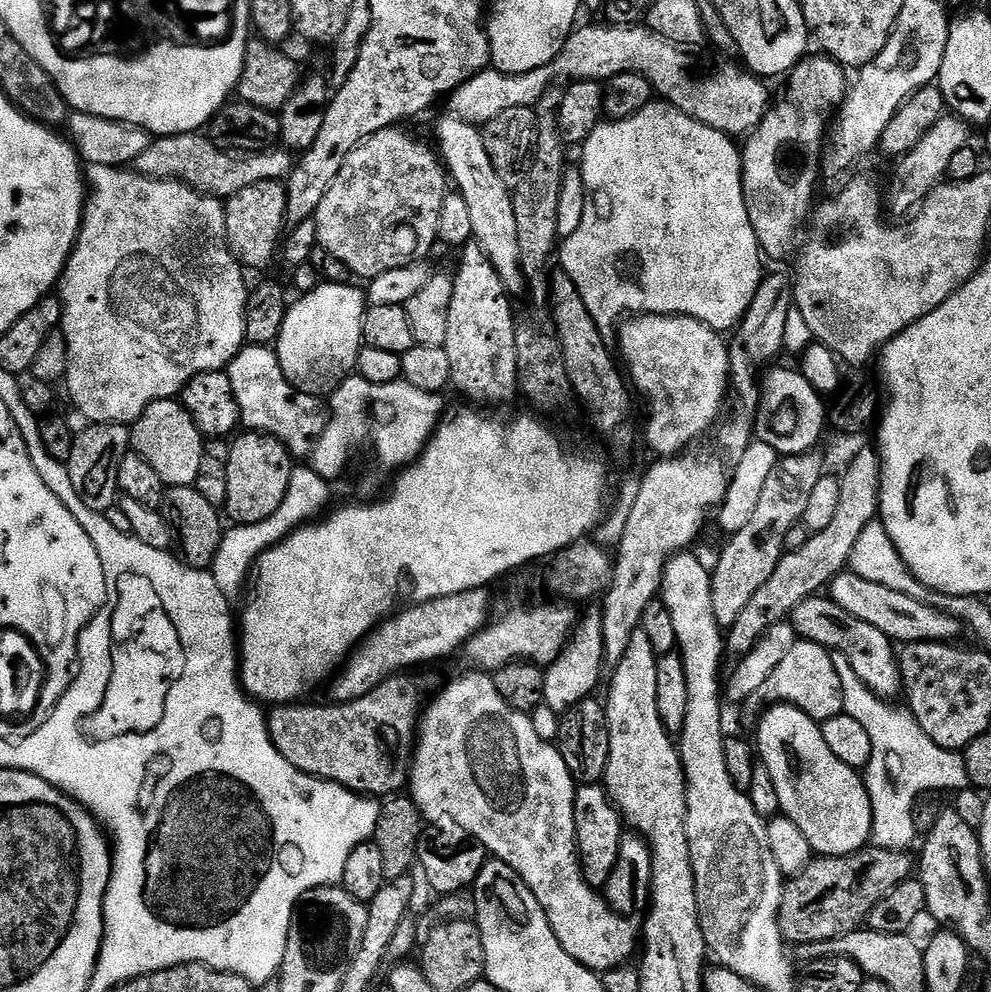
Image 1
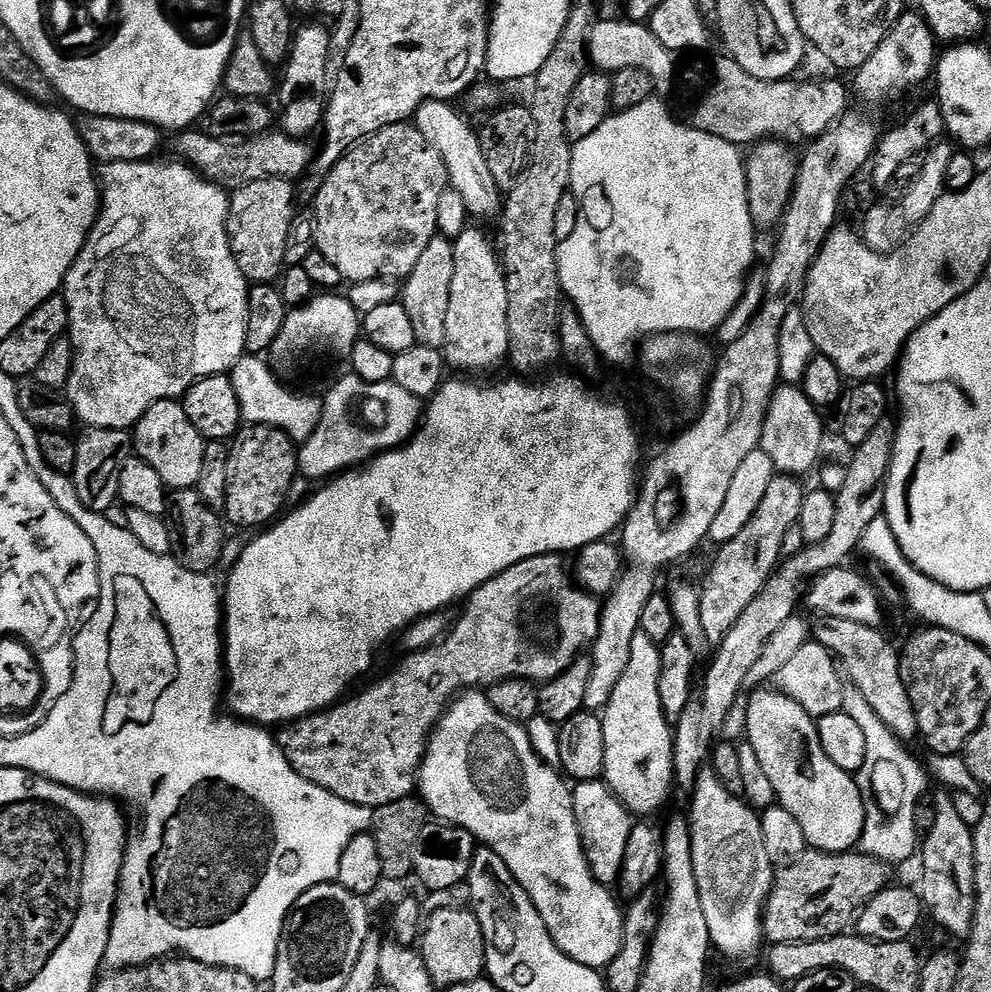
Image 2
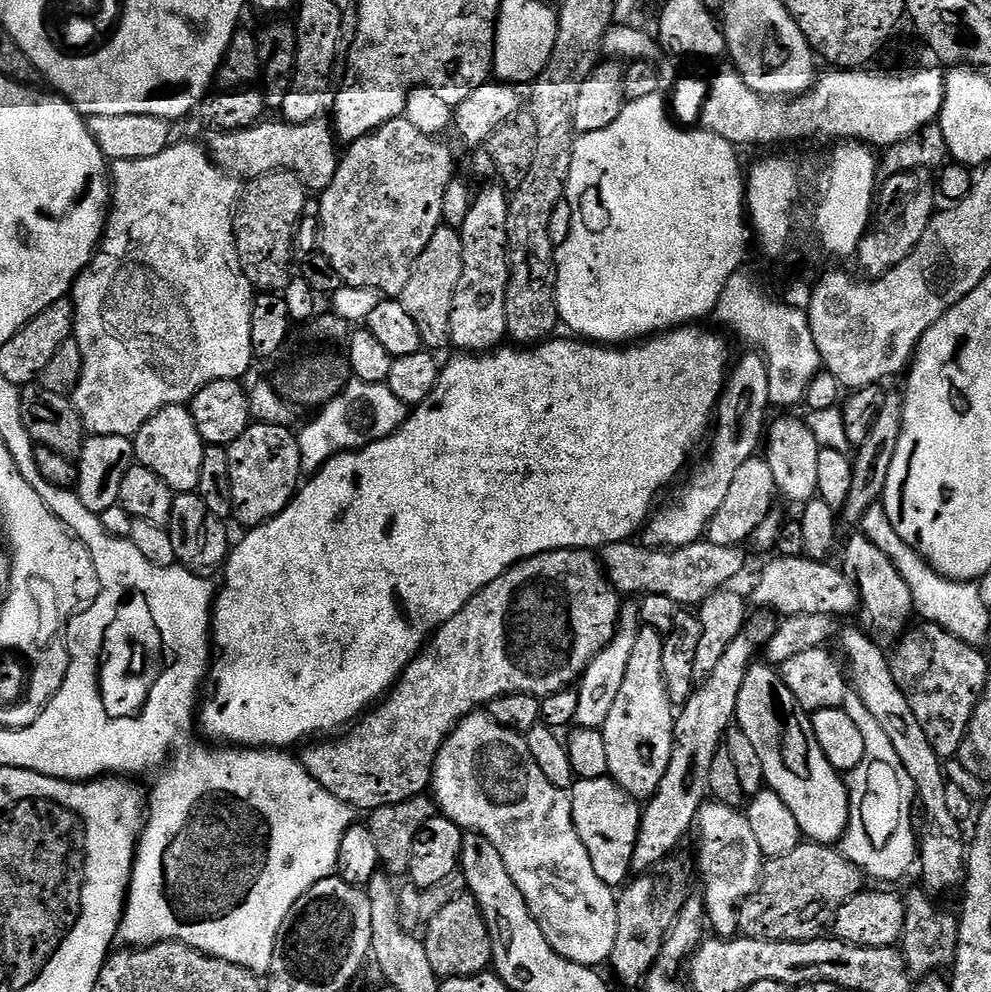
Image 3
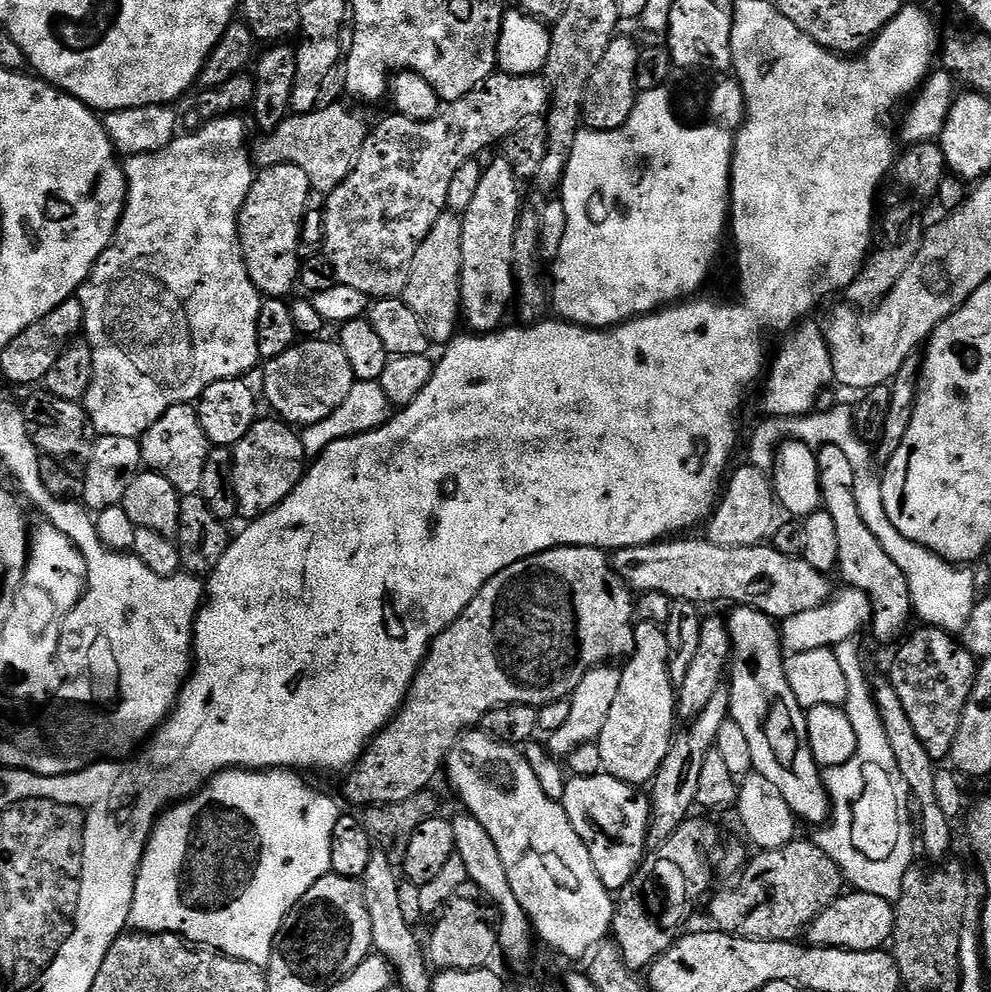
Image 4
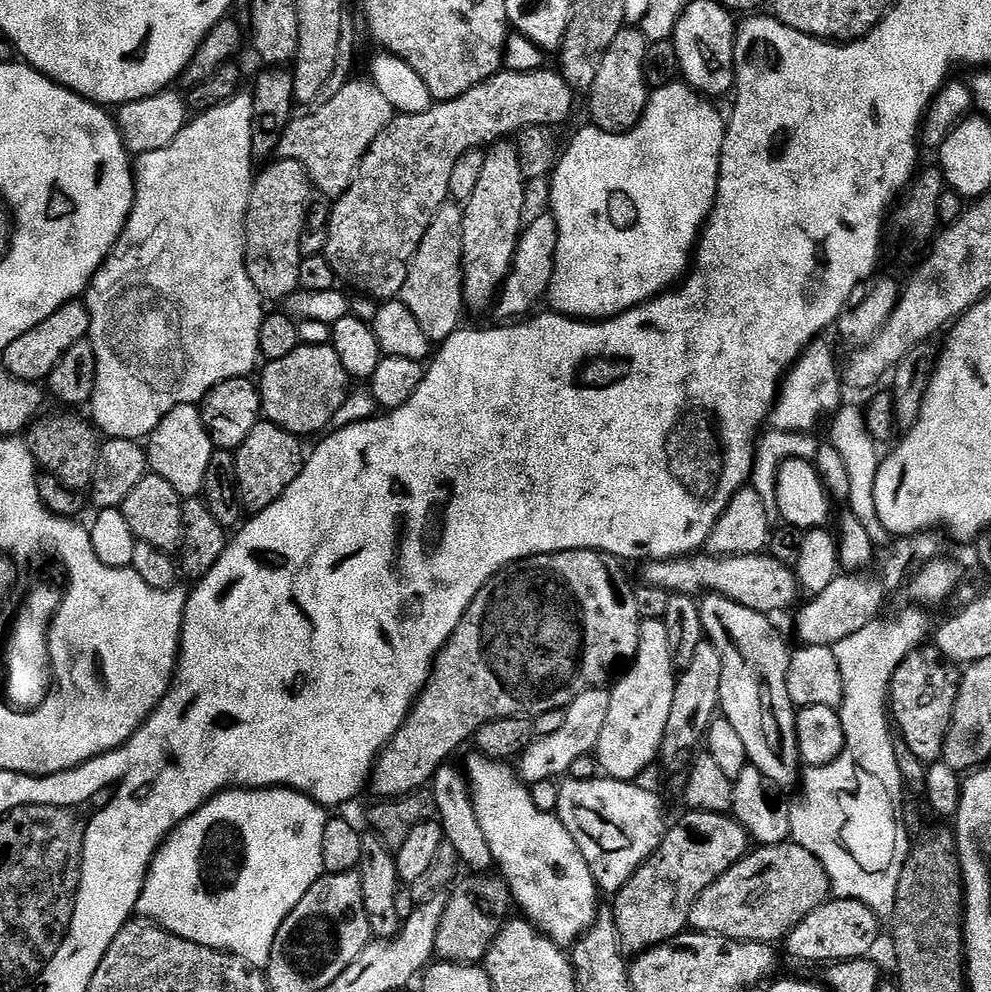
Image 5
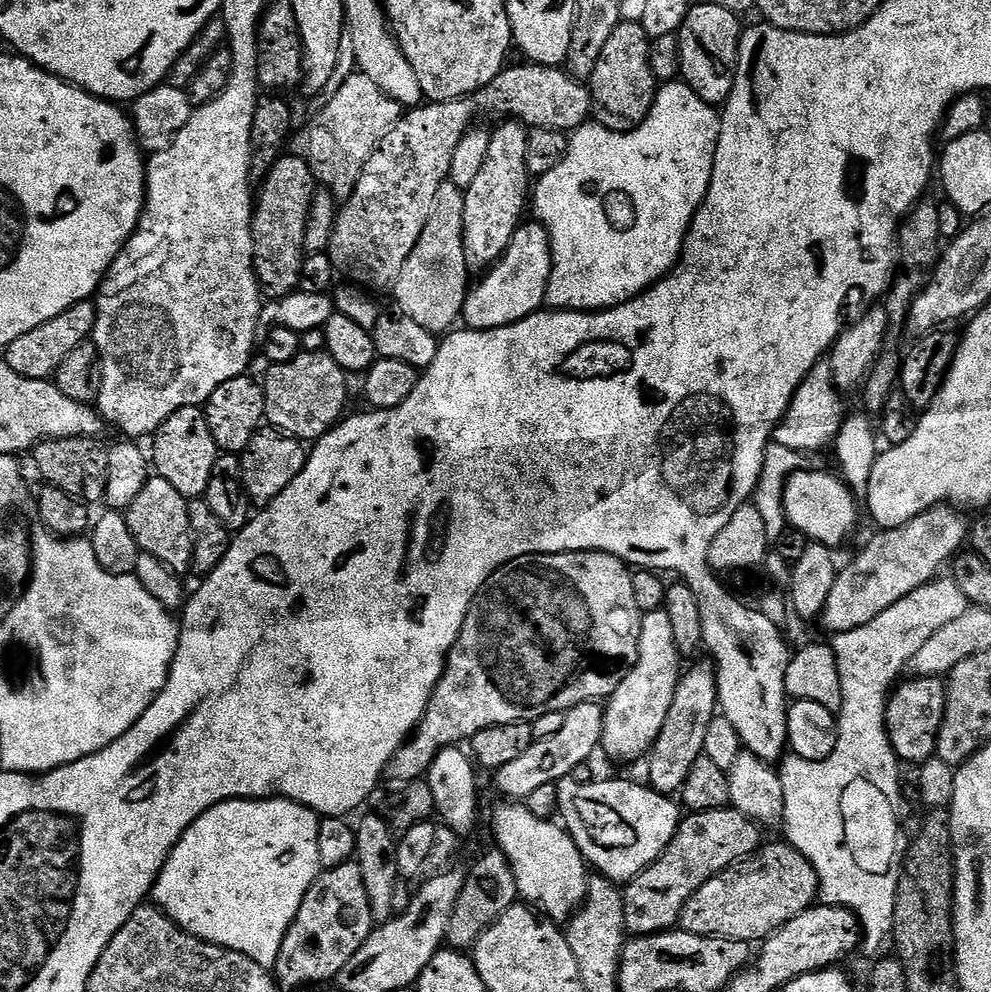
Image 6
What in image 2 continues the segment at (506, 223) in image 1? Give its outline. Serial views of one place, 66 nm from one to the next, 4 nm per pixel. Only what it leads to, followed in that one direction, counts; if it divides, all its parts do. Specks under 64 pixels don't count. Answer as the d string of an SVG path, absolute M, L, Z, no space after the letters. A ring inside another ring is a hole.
M427 100L414 117L416 128L422 138L426 138L426 142L438 150L442 162L446 162L448 183L451 188L458 190L458 194L462 194L469 217L476 219L477 216L480 220L499 217L502 212L502 193L498 182L494 182L494 174L490 174L486 154L482 154L477 129L472 129L452 107L446 100Z

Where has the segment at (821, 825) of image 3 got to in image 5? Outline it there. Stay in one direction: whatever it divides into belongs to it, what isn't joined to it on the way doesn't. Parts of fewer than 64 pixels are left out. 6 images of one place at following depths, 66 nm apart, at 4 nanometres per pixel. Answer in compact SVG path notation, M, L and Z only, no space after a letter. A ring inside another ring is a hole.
M708 594L699 601L700 617L707 639L722 654L722 690L720 691L719 711L723 719L738 730L742 743L746 745L746 754L751 767L762 770L770 783L781 790L797 787L802 776L802 761L798 734L796 733L796 713L798 711L786 690L786 674L790 659L790 647L780 637L780 632L771 624L763 612L755 612L725 596Z

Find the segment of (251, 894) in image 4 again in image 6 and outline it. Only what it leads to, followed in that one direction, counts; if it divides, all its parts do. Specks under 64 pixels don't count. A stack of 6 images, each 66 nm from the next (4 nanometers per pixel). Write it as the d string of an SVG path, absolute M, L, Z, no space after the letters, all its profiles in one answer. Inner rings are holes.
M269 798L266 800L227 800L222 802L218 806L206 810L206 814L202 814L202 818L198 818L182 834L182 838L176 843L172 853L168 855L168 860L164 863L159 878L152 886L151 899L154 901L155 907L162 909L179 928L186 929L192 936L246 954L246 958L258 962L258 966L263 968L275 969L278 950L282 946L282 938L286 938L286 930L294 922L310 886L322 871L318 858L318 826L320 822L321 817L317 813L307 808L306 805L293 800Z

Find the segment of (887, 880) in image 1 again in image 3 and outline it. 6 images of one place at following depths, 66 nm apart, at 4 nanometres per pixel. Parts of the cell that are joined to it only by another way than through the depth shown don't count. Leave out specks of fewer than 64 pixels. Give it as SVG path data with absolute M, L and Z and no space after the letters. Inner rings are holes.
M801 842L790 854L768 860L760 873L760 885L738 909L738 928L750 940L815 940L836 918L837 910L865 887L866 877L844 853L827 844Z

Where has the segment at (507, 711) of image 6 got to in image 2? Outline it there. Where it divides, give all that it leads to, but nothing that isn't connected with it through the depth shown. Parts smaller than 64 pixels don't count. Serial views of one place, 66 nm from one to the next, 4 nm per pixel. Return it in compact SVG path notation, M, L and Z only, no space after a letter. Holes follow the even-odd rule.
M560 554L535 556L534 558L526 558L506 570L502 570L497 576L487 580L480 588L475 588L472 595L467 597L466 603L463 605L463 607L465 606L464 613L457 620L454 620L450 631L441 636L437 644L431 644L420 652L408 652L405 655L405 660L389 676L384 676L377 684L370 685L361 696L349 695L343 702L334 704L325 711L314 712L310 716L304 716L300 720L294 720L290 724L283 725L278 732L278 743L286 762L290 762L292 769L298 774L302 774L302 778L314 782L314 786L322 786L322 790L330 790L330 794L334 794L354 806L375 810L386 806L386 802L398 802L402 798L413 795L418 788L420 766L424 762L424 751L428 749L428 737L436 729L436 724L444 717L449 704L457 696L465 690L476 690L481 686L491 686L503 680L530 680L533 682L553 680L558 678L558 674L565 672L574 661L581 659L596 643L598 630L600 629L601 601L592 593L586 592L578 586L569 565L568 568L564 565L564 560L565 557Z

